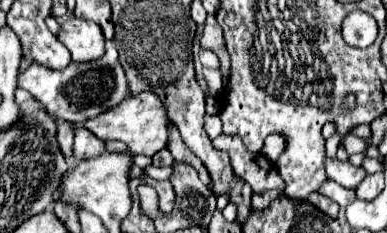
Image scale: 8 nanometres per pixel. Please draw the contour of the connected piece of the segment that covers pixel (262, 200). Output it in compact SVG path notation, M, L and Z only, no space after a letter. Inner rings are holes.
M265 192L265 194L253 194L253 208L265 210L281 192Z

